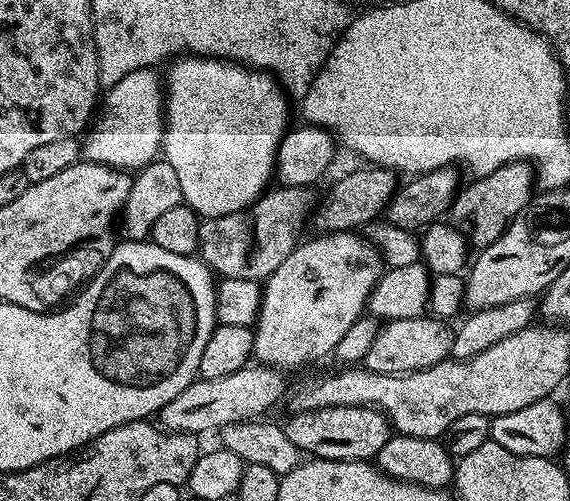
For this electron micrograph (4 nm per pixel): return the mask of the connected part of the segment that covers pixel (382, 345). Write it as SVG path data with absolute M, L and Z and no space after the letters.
M440 317L419 319L390 319L378 330L371 349L367 349L364 367L375 373L406 375L408 371L422 371L436 363L444 363L453 354L454 328Z

